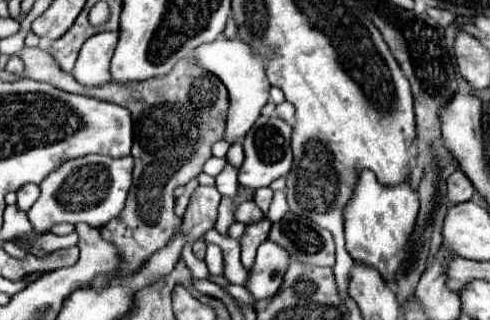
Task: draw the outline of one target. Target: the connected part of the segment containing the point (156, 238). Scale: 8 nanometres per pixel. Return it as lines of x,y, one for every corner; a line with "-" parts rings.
24,48
20,58
26,64
26,78
52,84
54,88
70,94
88,94
98,100
114,102
132,112
132,188
120,216
112,218
100,228
104,240
116,244
124,260
120,260
120,268
116,268
116,272
108,272
108,276
96,276
96,280
92,280
92,288
102,288
104,284
110,284
116,276
128,276
128,272
136,272
136,268
140,268
140,264
144,264
144,260
148,260
152,252
164,248
164,244
172,240
172,236
180,230
182,220
174,214
174,190
182,184
188,184
194,176
202,172
204,162
212,158
212,144
224,138
228,114
226,86
210,72
190,64
188,60
182,60
164,78
152,78
140,84
108,82
98,88
82,88
72,78
72,74
64,74
58,64
54,64
50,54
42,48

